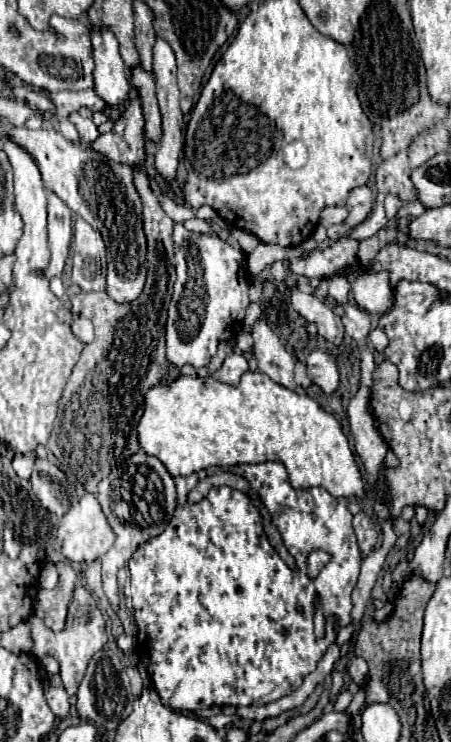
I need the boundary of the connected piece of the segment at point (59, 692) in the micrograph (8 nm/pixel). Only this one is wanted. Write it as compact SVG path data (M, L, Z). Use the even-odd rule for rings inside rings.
M45 684L45 700L55 716L63 718L69 714L69 696L67 696L65 688L53 688L53 686Z

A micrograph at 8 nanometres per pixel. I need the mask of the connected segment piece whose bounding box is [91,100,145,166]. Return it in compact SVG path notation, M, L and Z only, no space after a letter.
M131 100L121 118L115 122L113 130L101 134L91 148L99 154L105 154L109 160L119 164L143 164L143 114L141 102Z

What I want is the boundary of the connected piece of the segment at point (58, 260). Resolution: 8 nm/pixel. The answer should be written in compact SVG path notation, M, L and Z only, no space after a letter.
M47 192L49 200L49 248L51 248L51 260L41 274L47 278L61 276L67 254L69 254L69 242L71 242L71 210L57 198L57 194Z

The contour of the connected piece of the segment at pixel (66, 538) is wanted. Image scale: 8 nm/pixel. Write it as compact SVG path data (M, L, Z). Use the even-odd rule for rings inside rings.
M85 494L77 504L73 504L69 508L69 512L63 516L63 520L59 524L57 542L61 544L63 558L67 558L71 562L91 564L91 562L95 562L97 558L101 558L103 554L109 552L109 548L115 542L115 534L113 534L113 528L107 522L107 518L103 518L101 506L99 506L99 502L93 494Z

